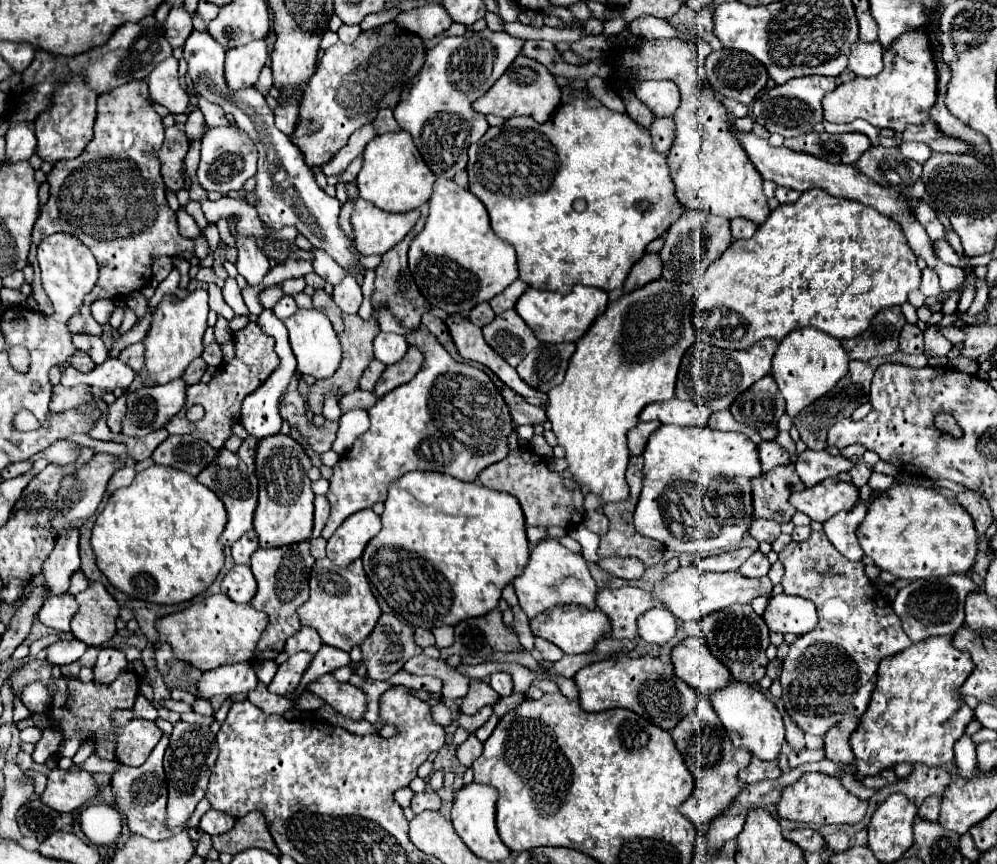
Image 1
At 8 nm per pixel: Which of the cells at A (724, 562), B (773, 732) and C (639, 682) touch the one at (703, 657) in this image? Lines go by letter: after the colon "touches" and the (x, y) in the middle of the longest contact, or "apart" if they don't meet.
A: apart
B: touches (718, 689)
C: touches (682, 679)

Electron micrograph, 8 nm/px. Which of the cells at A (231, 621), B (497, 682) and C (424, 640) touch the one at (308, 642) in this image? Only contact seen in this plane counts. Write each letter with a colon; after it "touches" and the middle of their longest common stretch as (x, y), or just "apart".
A: apart
B: apart
C: apart

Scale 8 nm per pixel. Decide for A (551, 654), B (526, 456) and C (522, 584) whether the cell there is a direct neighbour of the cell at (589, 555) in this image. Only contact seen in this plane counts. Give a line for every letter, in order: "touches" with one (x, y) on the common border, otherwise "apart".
A: apart
B: touches (575, 526)
C: touches (584, 559)

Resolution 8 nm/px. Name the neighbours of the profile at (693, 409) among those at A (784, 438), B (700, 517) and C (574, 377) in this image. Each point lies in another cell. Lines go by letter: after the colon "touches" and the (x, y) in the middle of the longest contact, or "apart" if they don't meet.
A: apart
B: touches (683, 425)
C: touches (651, 402)

